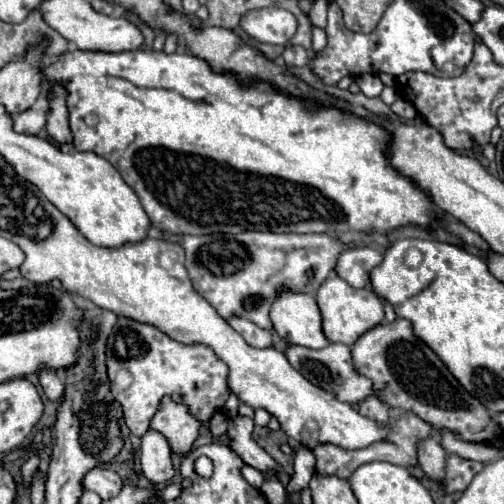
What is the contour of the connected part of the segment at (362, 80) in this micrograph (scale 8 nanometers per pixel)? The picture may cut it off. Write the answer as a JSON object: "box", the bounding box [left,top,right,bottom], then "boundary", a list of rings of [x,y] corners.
{"box":[356,74,384,96],"boundary":[[[362,74],[356,78],[356,84],[360,86],[360,90],[366,94],[366,96],[380,96],[384,84],[382,80],[376,76],[376,74]]]}

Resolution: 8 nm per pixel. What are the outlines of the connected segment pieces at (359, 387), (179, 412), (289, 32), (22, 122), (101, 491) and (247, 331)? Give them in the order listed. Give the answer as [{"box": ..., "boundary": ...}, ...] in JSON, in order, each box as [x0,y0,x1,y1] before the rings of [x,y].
[{"box":[284,344,374,406],"boundary":[[[328,344],[326,348],[318,348],[318,350],[300,348],[300,346],[286,346],[284,354],[286,354],[288,362],[292,364],[292,368],[302,372],[304,376],[314,376],[316,386],[330,386],[330,392],[338,398],[346,398],[346,402],[350,406],[358,406],[360,400],[374,394],[372,382],[356,372],[352,358],[350,358],[350,348],[344,344]]]},{"box":[150,396,200,454],"boundary":[[[166,396],[160,402],[160,408],[154,414],[150,426],[152,430],[166,436],[170,448],[176,454],[186,454],[192,448],[194,440],[198,438],[200,420],[196,420],[196,416],[188,412],[186,404]]]},{"box":[240,6,296,44],"boundary":[[[274,6],[246,12],[240,26],[248,36],[266,44],[288,44],[296,32],[294,16],[288,10]]]},{"box":[14,110,46,136],"boundary":[[[28,110],[14,116],[14,130],[36,136],[46,126],[46,114],[38,110]]]},{"box":[82,468,124,500],"boundary":[[[92,468],[84,474],[82,486],[84,486],[84,490],[96,492],[102,500],[110,500],[122,490],[124,482],[116,472],[108,470],[108,468]]]},{"box":[228,316,272,348],"boundary":[[[234,316],[232,320],[228,320],[228,324],[254,348],[268,348],[272,346],[272,332],[270,330],[264,330],[264,328],[258,328],[256,324],[252,324],[250,320],[244,320],[244,318],[238,318]]]}]

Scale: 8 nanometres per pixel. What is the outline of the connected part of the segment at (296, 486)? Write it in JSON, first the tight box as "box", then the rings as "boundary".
{"box":[286,448,316,494],"boundary":[[[300,448],[294,457],[294,473],[286,486],[288,494],[301,491],[304,486],[308,486],[314,474],[316,459],[311,450]]]}

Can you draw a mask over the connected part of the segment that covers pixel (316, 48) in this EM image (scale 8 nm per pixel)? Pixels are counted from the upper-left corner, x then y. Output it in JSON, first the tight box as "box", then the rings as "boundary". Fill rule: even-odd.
{"box":[312,26,326,52],"boundary":[[[312,26],[312,52],[320,52],[326,46],[326,32],[318,26]]]}

